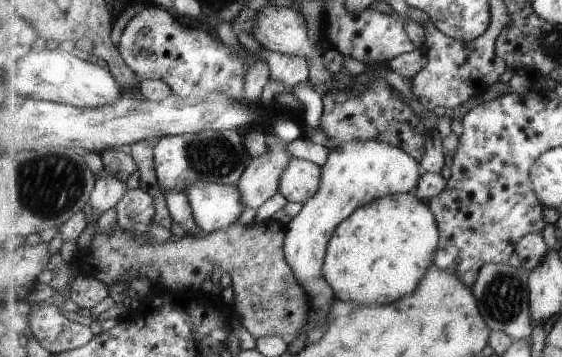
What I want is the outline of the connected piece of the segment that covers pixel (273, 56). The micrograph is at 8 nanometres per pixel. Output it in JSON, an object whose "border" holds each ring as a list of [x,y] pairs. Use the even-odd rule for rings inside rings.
{"border":[[[271,50],[265,51],[265,60],[268,62],[271,77],[275,82],[282,85],[296,86],[299,82],[309,80],[310,68],[307,59],[298,60],[296,55],[289,55]]]}

